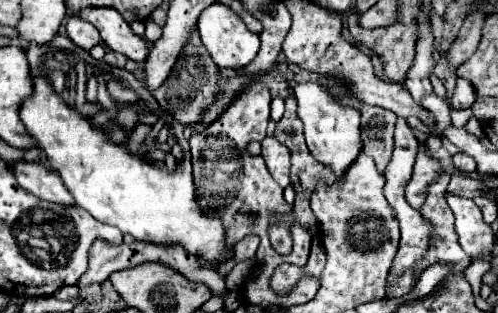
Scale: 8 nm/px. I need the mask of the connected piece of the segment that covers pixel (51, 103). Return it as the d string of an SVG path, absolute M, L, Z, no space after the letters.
M56 35L46 45L30 43L26 57L34 89L20 105L20 119L34 141L38 141L38 147L46 153L52 169L62 177L76 205L86 209L94 219L114 225L138 241L182 243L190 255L202 255L212 263L222 263L232 257L232 249L224 245L220 221L206 219L200 213L190 175L190 151L184 139L180 139L184 159L176 161L176 169L172 171L164 171L122 151L122 147L114 147L102 131L90 127L90 121L64 101L68 85L74 85L76 63L78 59L88 59L88 51L74 45L72 39Z

